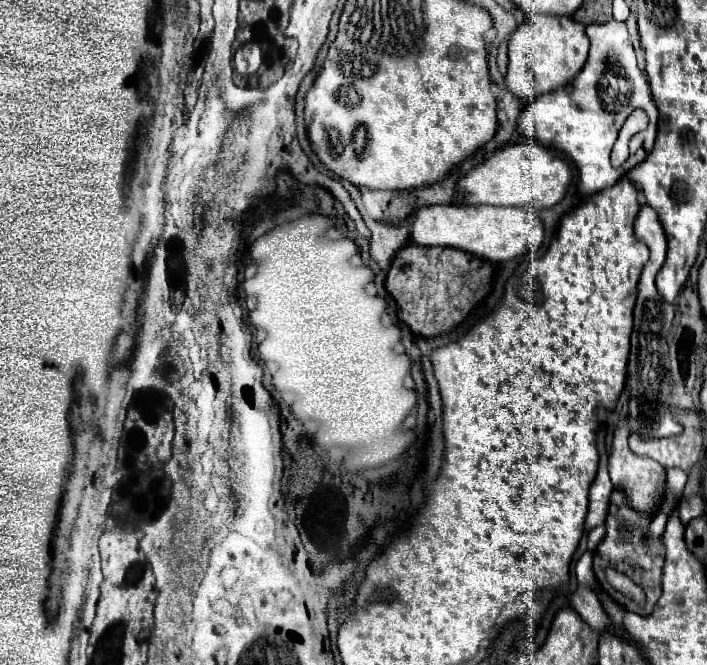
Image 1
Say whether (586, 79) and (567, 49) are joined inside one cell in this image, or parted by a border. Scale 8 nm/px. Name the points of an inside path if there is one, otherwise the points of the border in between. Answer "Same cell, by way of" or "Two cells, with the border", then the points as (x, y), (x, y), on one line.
Two cells, with the border (531, 103), (539, 94), (551, 93), (553, 90), (561, 88), (561, 86), (566, 86), (583, 69), (590, 48), (586, 25)

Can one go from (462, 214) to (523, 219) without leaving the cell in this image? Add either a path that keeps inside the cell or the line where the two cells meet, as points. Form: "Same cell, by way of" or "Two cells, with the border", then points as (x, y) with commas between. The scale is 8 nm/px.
Same cell, by way of (492, 212)

